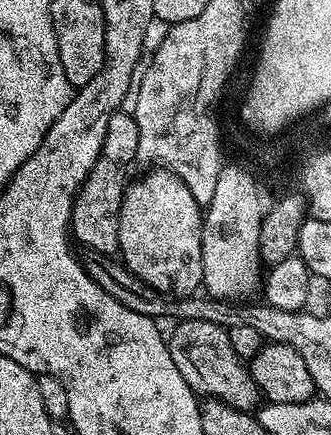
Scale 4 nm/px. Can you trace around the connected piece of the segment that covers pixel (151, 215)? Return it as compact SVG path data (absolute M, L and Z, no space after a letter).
M158 167L144 173L147 174L136 181L134 178L123 191L118 256L146 288L175 299L192 296L203 283L201 207L176 173Z

